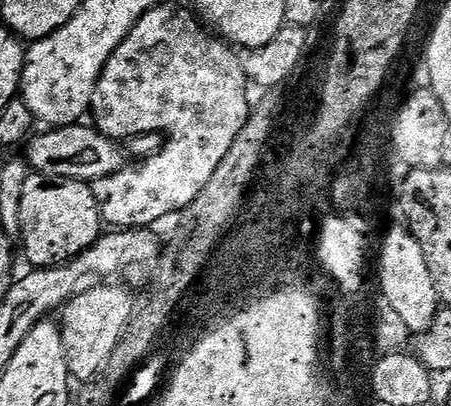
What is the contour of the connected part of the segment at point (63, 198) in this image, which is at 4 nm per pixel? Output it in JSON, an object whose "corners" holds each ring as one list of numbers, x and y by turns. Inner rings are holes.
{"corners":[[39,174,26,178,20,199,18,244,24,247,24,256,33,269,54,268,74,260,91,248,101,235,102,221,91,183]]}

